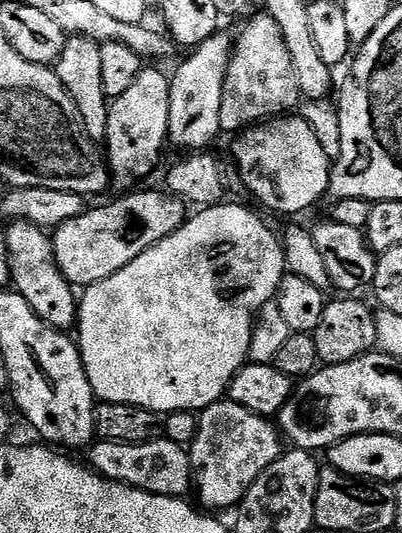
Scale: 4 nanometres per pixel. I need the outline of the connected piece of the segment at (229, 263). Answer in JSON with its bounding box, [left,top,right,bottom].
[77,203,285,414]

